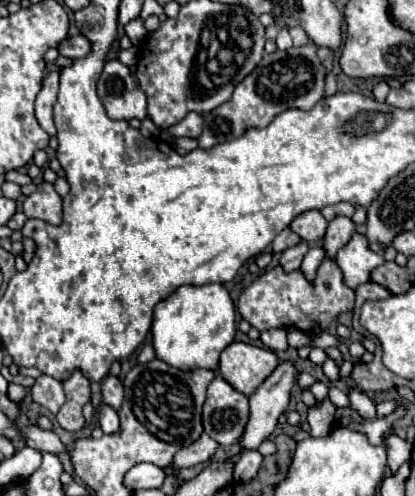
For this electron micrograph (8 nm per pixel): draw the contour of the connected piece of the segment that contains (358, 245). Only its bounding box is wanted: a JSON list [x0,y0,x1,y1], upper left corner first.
[336,233,384,289]

